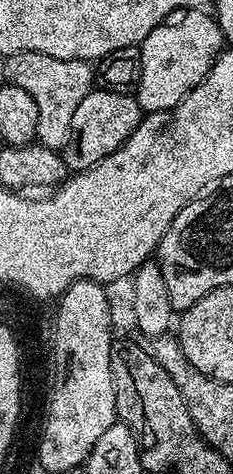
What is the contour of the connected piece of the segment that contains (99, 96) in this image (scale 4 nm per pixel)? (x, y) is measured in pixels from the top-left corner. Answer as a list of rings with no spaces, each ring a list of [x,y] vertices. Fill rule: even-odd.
[[[101,87],[91,89],[72,114],[72,131],[68,131],[68,143],[60,151],[67,170],[90,169],[100,163],[100,159],[115,153],[130,138],[132,131],[136,131],[143,116],[137,96],[108,91]]]

